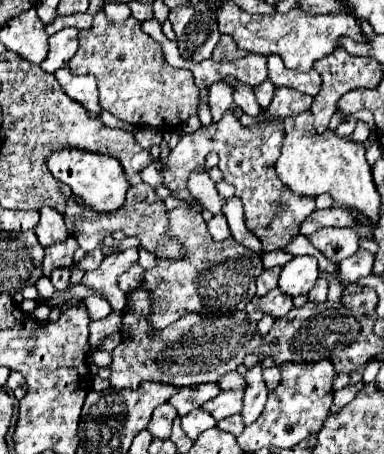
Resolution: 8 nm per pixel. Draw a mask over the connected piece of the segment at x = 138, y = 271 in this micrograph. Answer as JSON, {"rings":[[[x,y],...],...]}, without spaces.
{"rings":[[[136,264],[119,276],[118,286],[125,294],[128,294],[141,285],[143,276],[144,270]]]}

